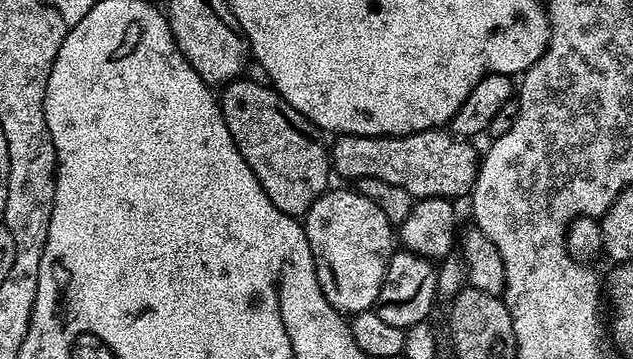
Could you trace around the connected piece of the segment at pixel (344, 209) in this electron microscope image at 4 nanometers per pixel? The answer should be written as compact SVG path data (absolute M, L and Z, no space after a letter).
M357 189L334 190L327 190L326 194L321 195L306 210L304 226L314 258L314 272L320 281L324 297L336 310L353 317L360 311L371 310L377 304L378 294L384 285L384 273L388 269L388 261L396 250L396 231L384 209L368 201L368 197L361 195Z

